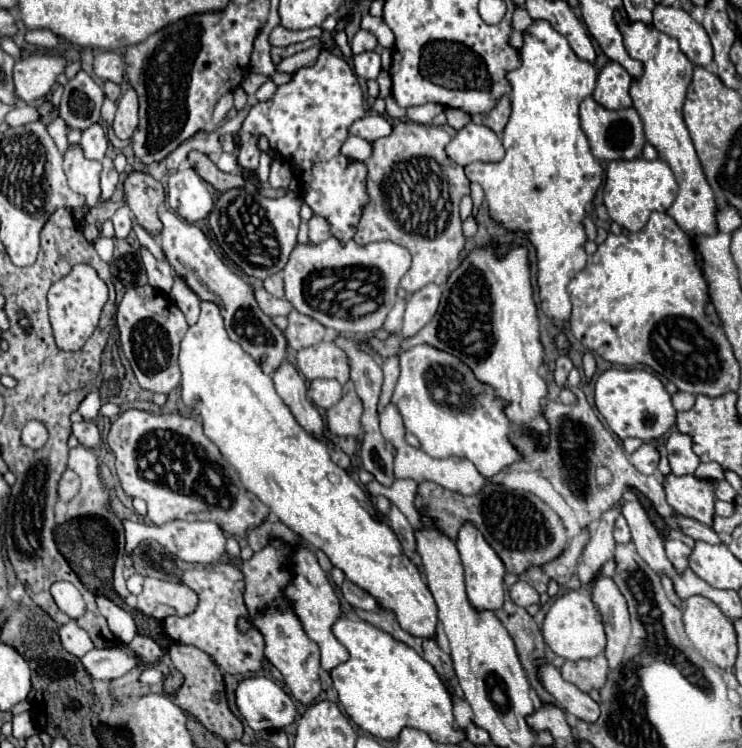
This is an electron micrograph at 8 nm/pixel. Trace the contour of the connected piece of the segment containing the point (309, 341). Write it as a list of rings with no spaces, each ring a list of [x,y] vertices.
[[[291,312],[289,316],[289,326],[285,330],[285,338],[287,338],[287,344],[295,350],[303,350],[303,348],[309,348],[317,342],[321,342],[327,334],[327,328],[323,324],[319,324],[317,320],[301,314],[301,312]]]

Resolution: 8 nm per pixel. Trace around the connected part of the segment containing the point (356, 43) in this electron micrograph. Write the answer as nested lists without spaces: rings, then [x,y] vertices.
[[[359,30],[351,40],[351,52],[353,54],[361,54],[365,50],[375,50],[375,46],[377,46],[377,40],[367,30]]]

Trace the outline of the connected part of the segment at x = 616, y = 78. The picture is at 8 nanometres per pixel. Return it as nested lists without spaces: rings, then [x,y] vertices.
[[[607,62],[605,68],[599,72],[593,100],[609,110],[629,108],[631,106],[629,86],[631,86],[629,72],[617,62]]]

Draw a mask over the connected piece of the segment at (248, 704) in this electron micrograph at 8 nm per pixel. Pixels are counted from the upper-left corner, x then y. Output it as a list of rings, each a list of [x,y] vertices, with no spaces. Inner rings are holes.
[[[265,676],[245,678],[237,686],[237,706],[255,732],[281,730],[295,720],[293,700]]]

